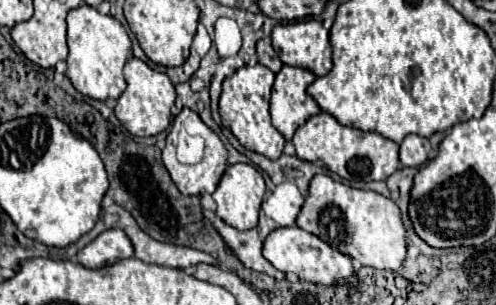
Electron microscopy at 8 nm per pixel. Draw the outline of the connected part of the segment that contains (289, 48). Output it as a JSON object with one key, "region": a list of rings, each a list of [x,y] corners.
{"region":[[[316,19],[276,25],[272,33],[272,45],[286,65],[308,69],[318,77],[332,69],[328,31]]]}

